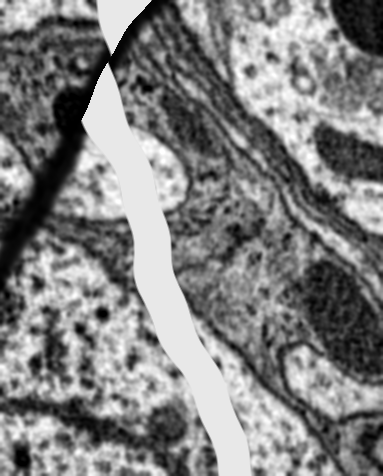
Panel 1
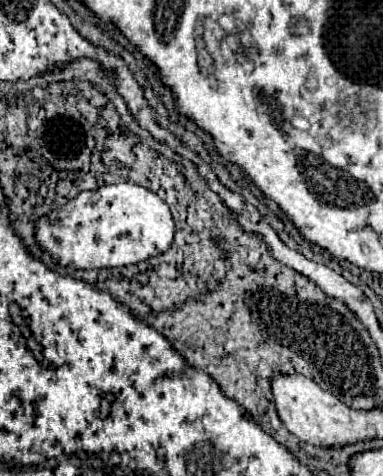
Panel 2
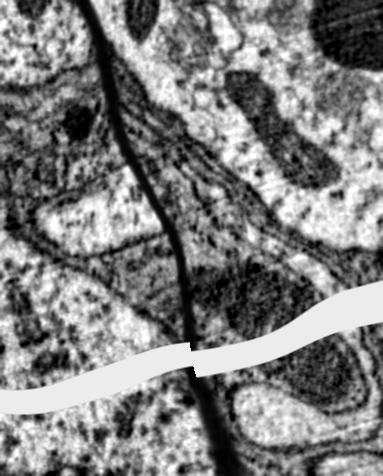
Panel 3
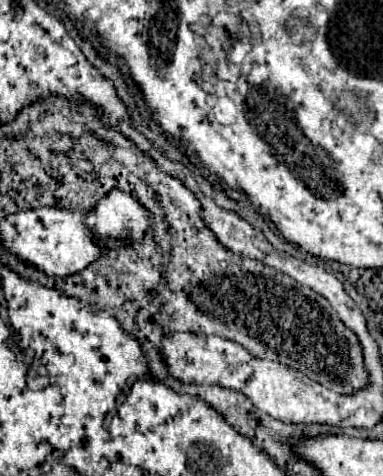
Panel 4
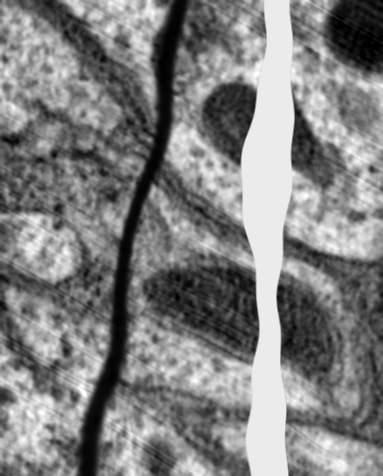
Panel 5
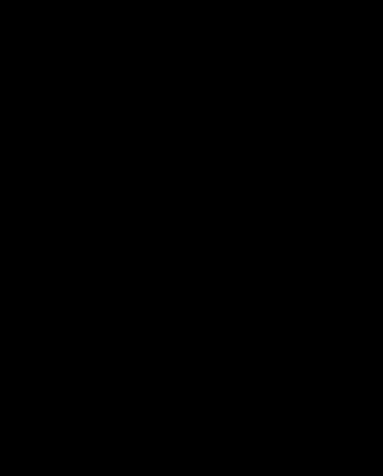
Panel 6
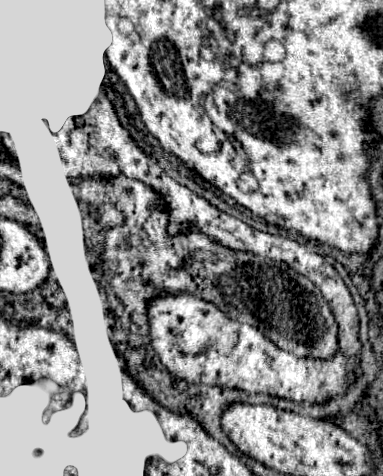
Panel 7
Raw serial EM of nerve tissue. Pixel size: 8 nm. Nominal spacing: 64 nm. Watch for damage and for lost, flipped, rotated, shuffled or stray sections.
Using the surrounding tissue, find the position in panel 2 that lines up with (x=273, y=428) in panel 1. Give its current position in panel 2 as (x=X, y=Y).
(x=276, y=467)

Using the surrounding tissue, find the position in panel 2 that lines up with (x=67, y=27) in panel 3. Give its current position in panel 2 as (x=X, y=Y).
(x=51, y=38)

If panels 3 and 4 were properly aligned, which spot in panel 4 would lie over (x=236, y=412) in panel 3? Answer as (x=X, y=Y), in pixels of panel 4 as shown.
(x=263, y=392)

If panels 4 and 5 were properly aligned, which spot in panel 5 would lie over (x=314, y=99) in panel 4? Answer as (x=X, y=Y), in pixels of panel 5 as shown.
(x=316, y=97)

